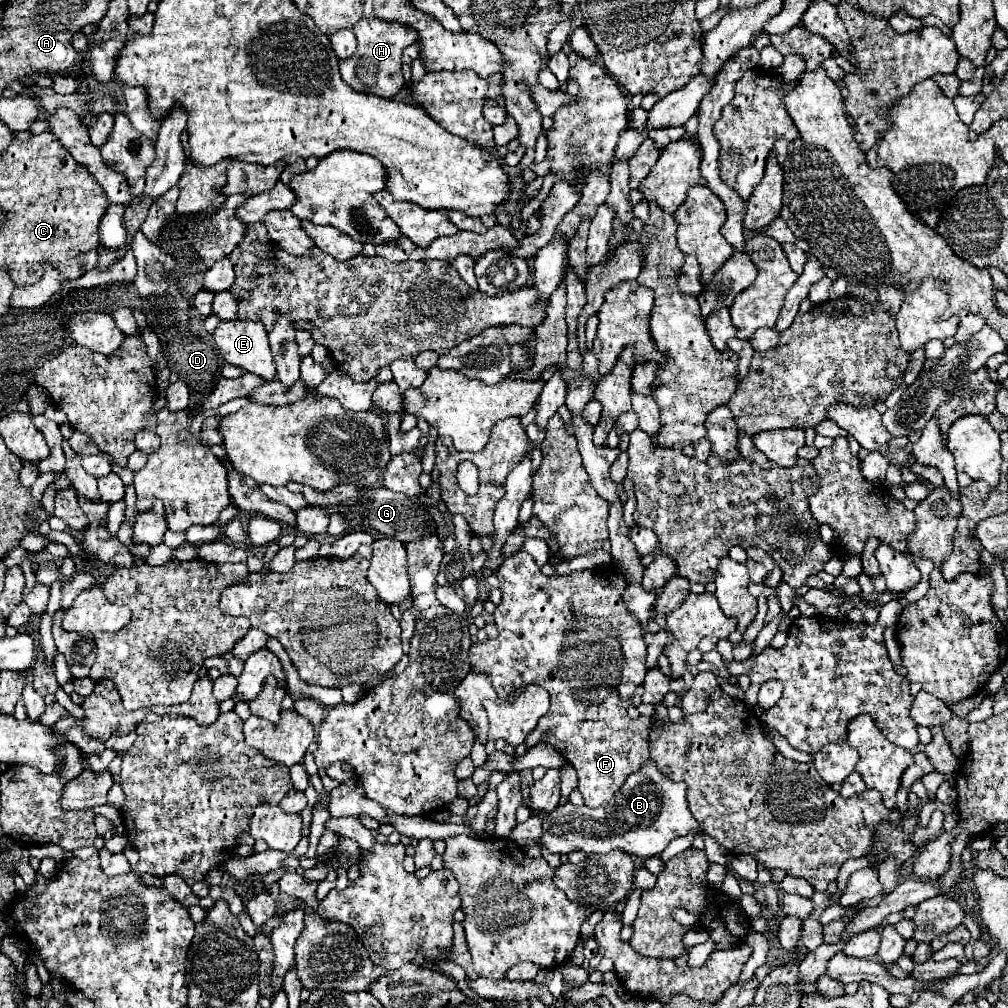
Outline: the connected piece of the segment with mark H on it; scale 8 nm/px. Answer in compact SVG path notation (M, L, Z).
M372 19L372 21L358 21L352 29L358 39L358 49L352 57L340 61L340 75L348 87L358 93L370 93L384 99L390 99L400 93L404 87L402 79L402 51L404 47L416 41L410 29L402 29L402 25L394 25L388 21Z

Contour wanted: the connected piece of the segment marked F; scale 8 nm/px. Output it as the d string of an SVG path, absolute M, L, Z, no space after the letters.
M521 550L510 555L498 569L502 601L496 607L498 637L486 639L470 647L472 671L490 677L490 683L500 699L510 699L522 685L540 685L550 693L550 709L539 719L536 728L526 737L526 747L538 741L550 743L576 769L578 789L588 807L600 807L614 797L624 785L626 777L640 769L648 753L650 719L630 719L628 707L636 687L646 675L646 643L642 627L630 617L622 605L622 591L626 581L612 569L584 569L570 575L544 575L528 553Z

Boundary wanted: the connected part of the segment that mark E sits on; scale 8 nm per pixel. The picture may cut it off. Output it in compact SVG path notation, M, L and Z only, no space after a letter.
M222 321L213 338L227 363L254 373L264 381L274 381L276 365L262 323Z

